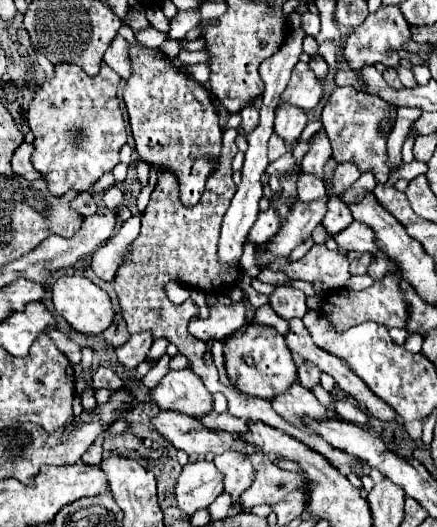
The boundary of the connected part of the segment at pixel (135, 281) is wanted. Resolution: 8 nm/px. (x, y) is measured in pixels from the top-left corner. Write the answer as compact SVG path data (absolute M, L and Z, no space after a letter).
M224 130L222 132L222 150L220 156L216 158L214 170L206 180L206 190L200 198L200 202L192 208L184 206L180 202L180 190L178 190L178 178L174 172L160 172L158 184L150 196L148 208L144 210L142 216L142 230L138 234L138 238L130 244L126 256L124 256L124 264L118 268L116 278L114 278L114 290L118 294L120 306L122 306L122 316L128 324L128 332L136 334L136 332L152 332L152 338L166 338L168 342L172 342L178 348L178 354L186 356L190 360L190 370L194 370L194 374L198 374L206 388L214 394L214 392L222 392L228 400L228 412L232 412L232 416L248 416L252 420L264 422L272 428L278 428L282 432L288 432L290 436L294 436L296 440L302 440L302 444L306 444L310 450L320 452L322 456L328 456L328 460L334 464L334 468L344 468L348 464L358 462L356 456L336 450L332 448L328 442L324 442L322 438L310 436L306 432L298 432L292 424L284 422L274 408L270 406L268 400L264 398L256 398L256 396L248 396L238 392L236 388L228 388L218 380L218 370L214 364L206 364L204 362L204 352L206 352L206 344L188 336L186 326L190 319L199 311L199 307L190 298L183 304L172 304L170 298L166 296L166 284L168 282L176 282L180 286L192 288L192 290L204 290L208 292L228 292L230 286L234 286L240 278L240 266L238 264L224 264L218 260L218 238L220 238L220 226L222 226L222 218L230 206L230 200L236 192L236 184L232 180L232 158L238 152L236 144L234 144L236 132L234 130Z

